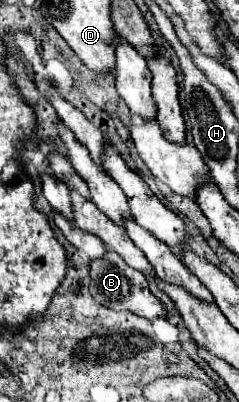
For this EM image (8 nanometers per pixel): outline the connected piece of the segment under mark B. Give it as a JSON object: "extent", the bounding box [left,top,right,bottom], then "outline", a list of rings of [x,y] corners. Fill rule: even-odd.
{"extent":[89,252,167,320],"outline":[[[107,252],[101,260],[93,260],[89,268],[91,268],[91,294],[99,304],[111,310],[127,310],[147,320],[167,318],[167,308],[149,292],[147,278],[135,268],[127,266],[119,254]]]}

